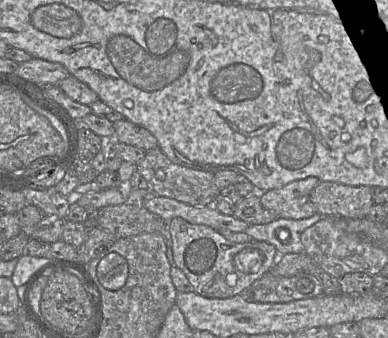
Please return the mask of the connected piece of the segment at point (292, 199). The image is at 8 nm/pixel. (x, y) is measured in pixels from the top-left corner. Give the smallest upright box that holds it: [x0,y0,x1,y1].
[260,177,320,219]

